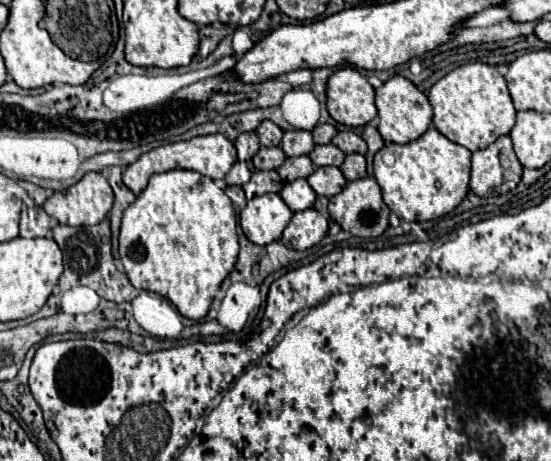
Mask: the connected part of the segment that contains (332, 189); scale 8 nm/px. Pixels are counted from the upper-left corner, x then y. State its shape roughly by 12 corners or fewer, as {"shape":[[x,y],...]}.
{"shape":[[318,167],[310,187],[324,197],[348,183],[338,167]]}

